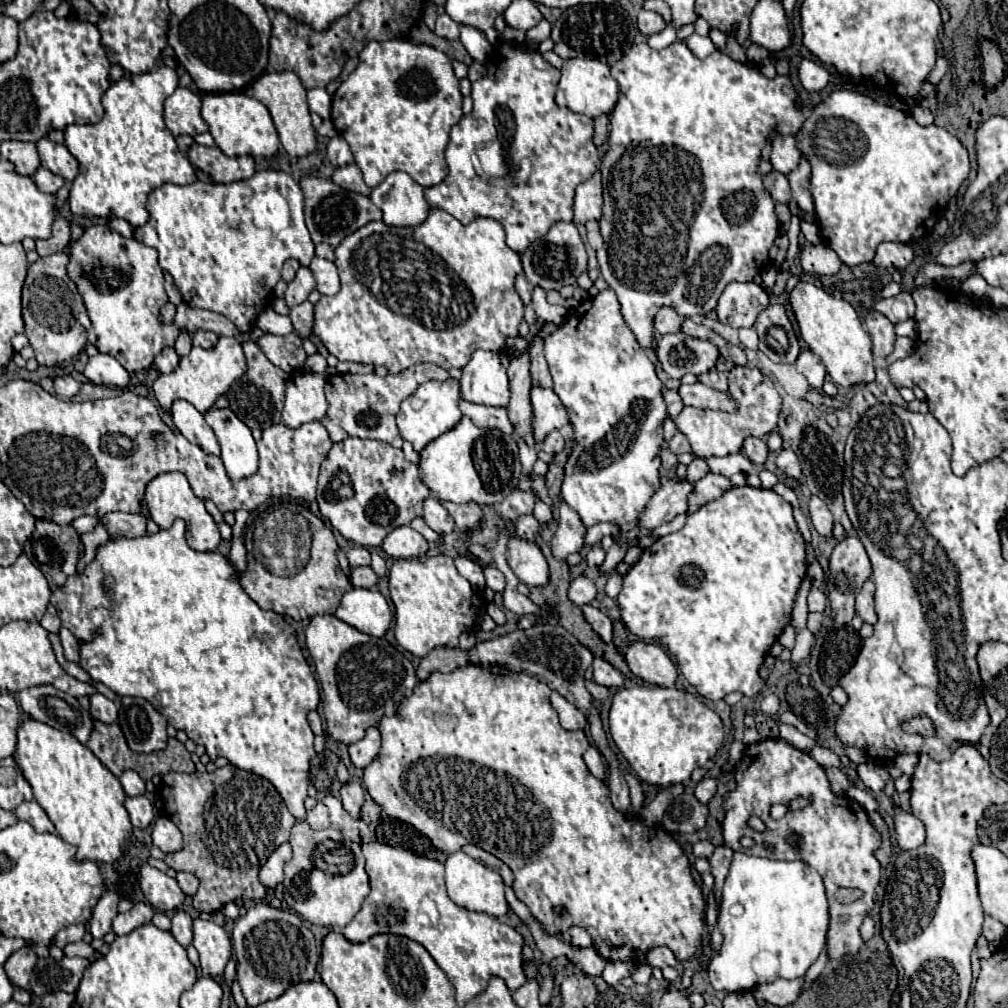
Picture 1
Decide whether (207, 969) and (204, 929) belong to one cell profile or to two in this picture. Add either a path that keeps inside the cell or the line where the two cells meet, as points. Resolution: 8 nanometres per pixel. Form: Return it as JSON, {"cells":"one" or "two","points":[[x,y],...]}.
{"cells":"one","points":[[205,958],[199,947]]}

